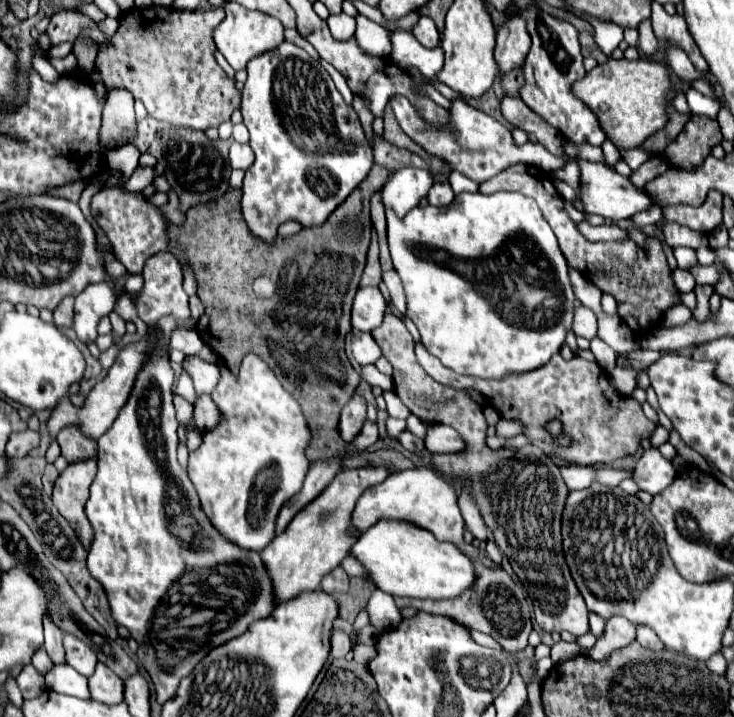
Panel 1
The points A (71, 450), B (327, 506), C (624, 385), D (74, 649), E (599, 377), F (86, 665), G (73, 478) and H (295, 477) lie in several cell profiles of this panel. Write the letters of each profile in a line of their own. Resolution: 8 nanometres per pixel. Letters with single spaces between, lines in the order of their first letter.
A
B
C
D F
E
G
H

